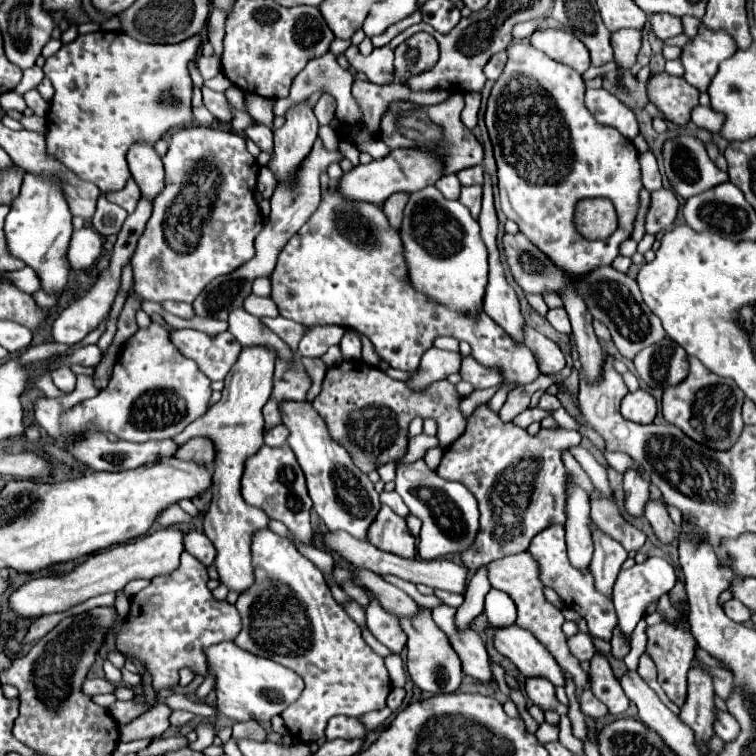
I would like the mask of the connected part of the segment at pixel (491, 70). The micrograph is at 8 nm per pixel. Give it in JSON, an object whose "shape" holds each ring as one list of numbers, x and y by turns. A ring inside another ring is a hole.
{"shape":[[499,52,499,54,491,56,491,60,485,64,485,76,487,76,487,80,495,82,499,78,503,66,505,66,505,52]]}

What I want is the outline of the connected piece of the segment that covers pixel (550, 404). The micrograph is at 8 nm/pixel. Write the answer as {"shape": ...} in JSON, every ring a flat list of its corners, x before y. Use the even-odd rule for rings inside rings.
{"shape":[[545,392,543,396,541,396,541,400,539,400,539,408,543,408,543,410,557,410,557,408,561,408,561,402,559,402,559,398,555,396,555,394,549,394,549,392]]}

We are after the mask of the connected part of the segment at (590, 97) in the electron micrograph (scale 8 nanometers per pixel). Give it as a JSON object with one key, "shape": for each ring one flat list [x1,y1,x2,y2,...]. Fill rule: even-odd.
{"shape":[[587,88,585,106,597,122,617,128,625,138,633,140,639,134,639,126,637,126,637,120,635,120,635,114,631,112,631,108,627,108,607,90]]}

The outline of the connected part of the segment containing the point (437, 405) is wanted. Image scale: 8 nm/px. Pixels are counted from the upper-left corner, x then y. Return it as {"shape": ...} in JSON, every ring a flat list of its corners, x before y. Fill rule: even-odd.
{"shape":[[345,360,327,368,321,392,312,406,325,420,331,438,351,454,353,464,365,474,385,462,397,462,407,452,407,426,417,416,437,420,436,436,441,448,452,444,465,430,465,416,459,412,459,394,449,380,433,382,415,392,409,384,389,378,363,360]]}

